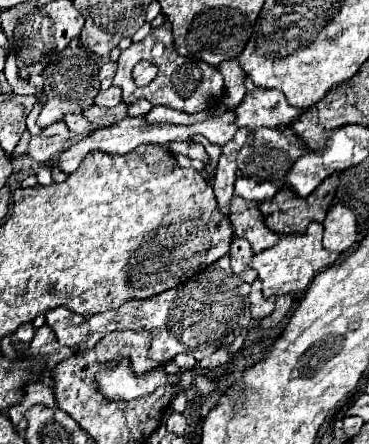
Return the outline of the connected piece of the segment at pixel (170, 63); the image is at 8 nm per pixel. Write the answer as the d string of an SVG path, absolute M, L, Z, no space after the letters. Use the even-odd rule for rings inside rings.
M164 22L160 28L152 28L144 40L130 44L130 48L122 50L120 60L118 60L118 72L112 84L122 88L122 98L126 104L146 98L154 106L168 106L168 108L176 108L188 114L216 108L224 100L224 82L222 82L222 74L218 72L218 68L206 62L200 62L200 60L186 60L184 56L180 56L174 48L172 28L168 22ZM140 60L148 60L158 66L158 76L144 88L138 88L132 80L132 68Z

